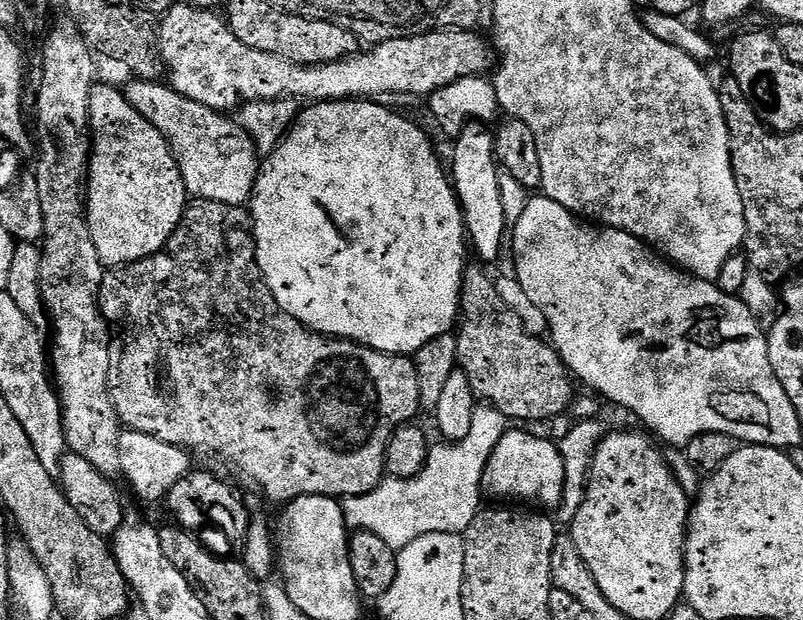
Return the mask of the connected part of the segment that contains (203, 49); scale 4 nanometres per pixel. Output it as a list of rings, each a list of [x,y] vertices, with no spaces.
[[[176,2],[163,13],[164,21],[158,24],[158,51],[166,65],[167,75],[172,75],[171,87],[186,98],[217,110],[236,110],[241,107],[242,102],[271,101],[279,98],[323,102],[353,98],[388,98],[384,96],[390,95],[391,92],[405,92],[408,96],[428,98],[439,88],[450,86],[462,78],[484,76],[492,64],[492,48],[476,30],[429,30],[414,36],[380,40],[373,43],[376,45],[369,52],[360,50],[354,56],[346,56],[329,64],[302,64],[288,60],[278,52],[263,52],[251,48],[232,33],[223,15],[215,16],[216,14],[207,8],[196,8],[191,2]]]

